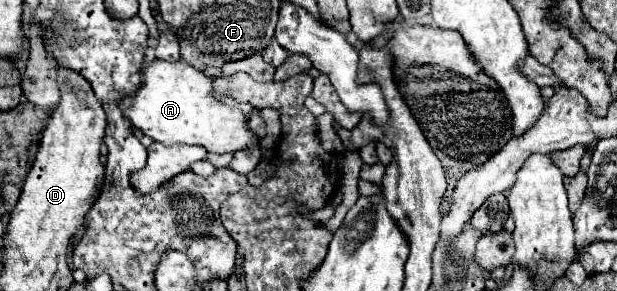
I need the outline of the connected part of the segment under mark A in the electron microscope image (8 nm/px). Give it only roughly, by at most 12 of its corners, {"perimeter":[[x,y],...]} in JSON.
{"perimeter":[[154,60],[120,102],[152,140],[250,152],[238,106],[188,62]]}

